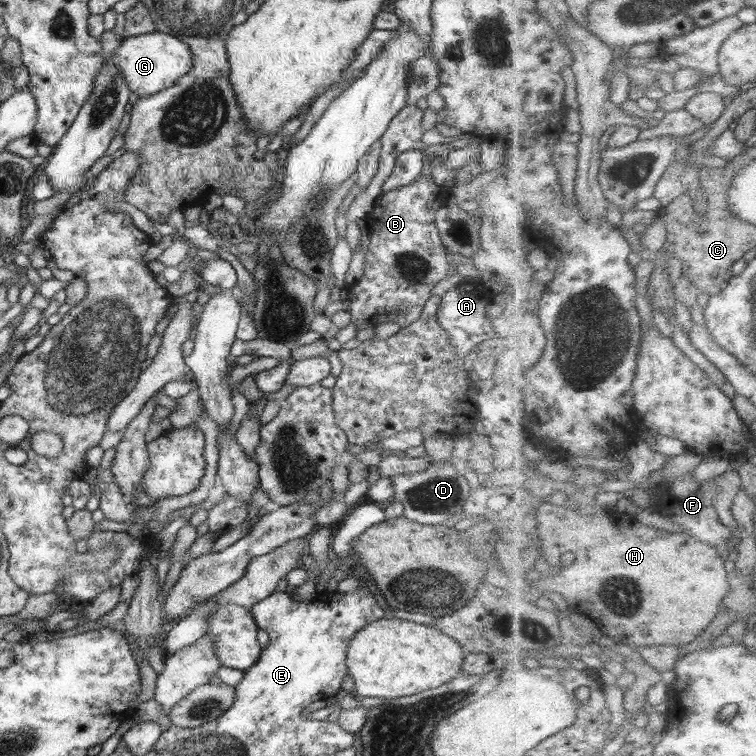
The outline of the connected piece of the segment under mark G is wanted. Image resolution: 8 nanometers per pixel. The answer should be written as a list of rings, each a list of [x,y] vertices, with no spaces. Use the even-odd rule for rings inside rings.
[[[157,30],[145,35],[124,37],[120,48],[114,53],[114,63],[126,81],[128,90],[141,97],[174,86],[192,69],[192,56],[183,40]]]

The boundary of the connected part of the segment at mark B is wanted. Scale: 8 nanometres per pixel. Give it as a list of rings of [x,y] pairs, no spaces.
[[[421,174],[408,185],[381,191],[378,204],[365,217],[371,239],[364,280],[346,287],[352,291],[348,312],[360,329],[382,322],[397,322],[401,328],[412,324],[422,314],[430,290],[453,272],[435,223],[436,211],[449,202],[448,189]]]

